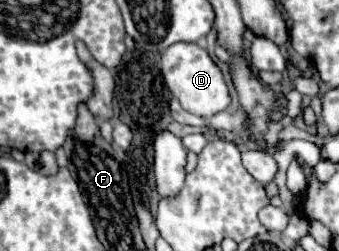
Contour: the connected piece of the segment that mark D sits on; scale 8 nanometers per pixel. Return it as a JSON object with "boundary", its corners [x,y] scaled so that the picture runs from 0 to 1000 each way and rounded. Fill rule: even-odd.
{"boundary":[[[513,171],[478,211],[472,275],[484,299],[484,323],[507,378],[531,402],[531,418],[602,474],[619,474],[625,458],[661,442],[678,418],[678,363],[661,323],[655,275],[637,259],[637,243],[614,219],[614,203],[578,171]]]}

